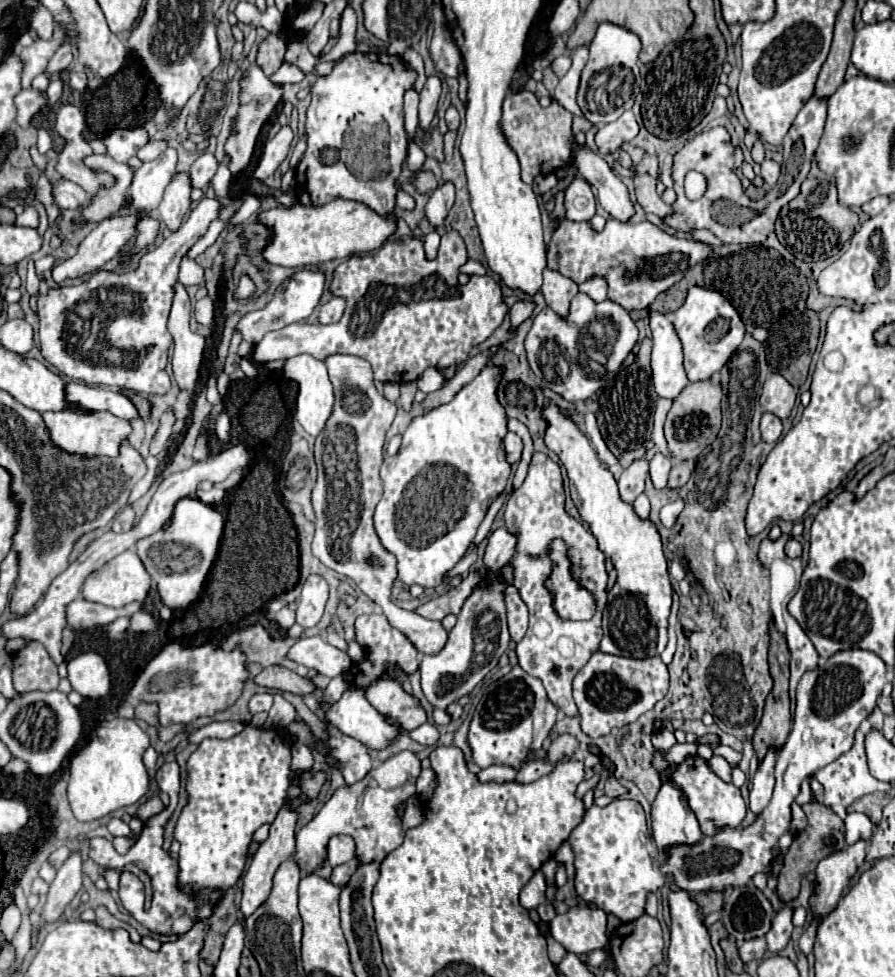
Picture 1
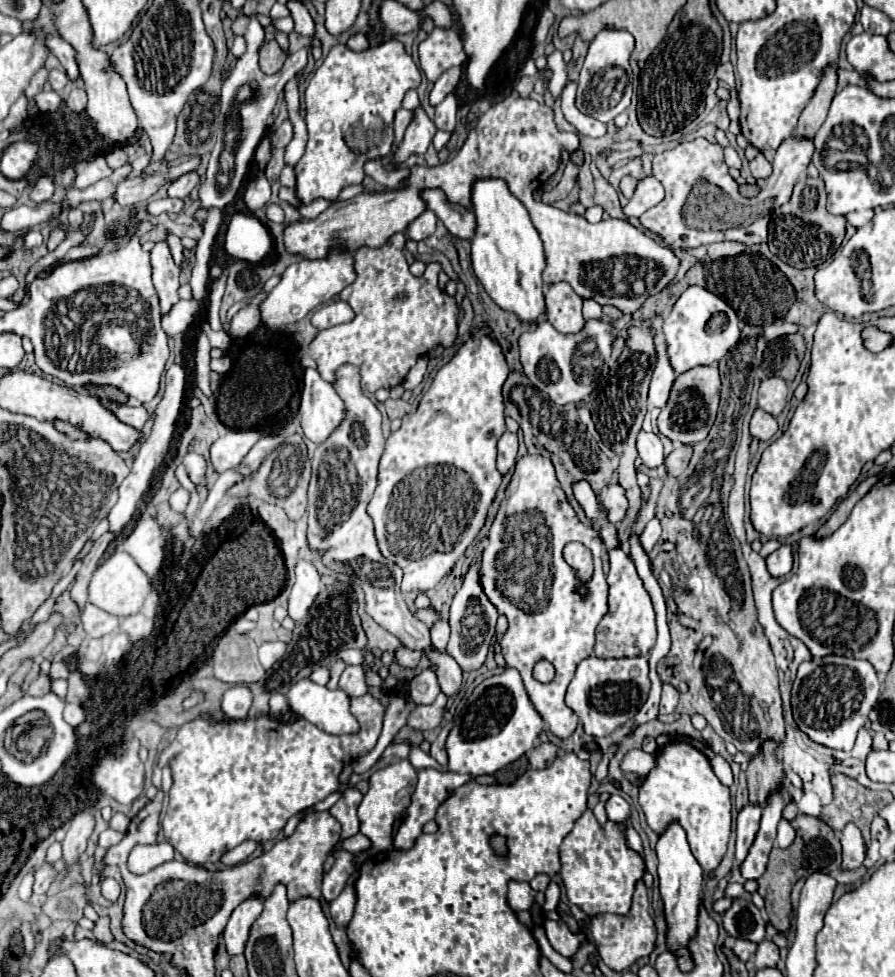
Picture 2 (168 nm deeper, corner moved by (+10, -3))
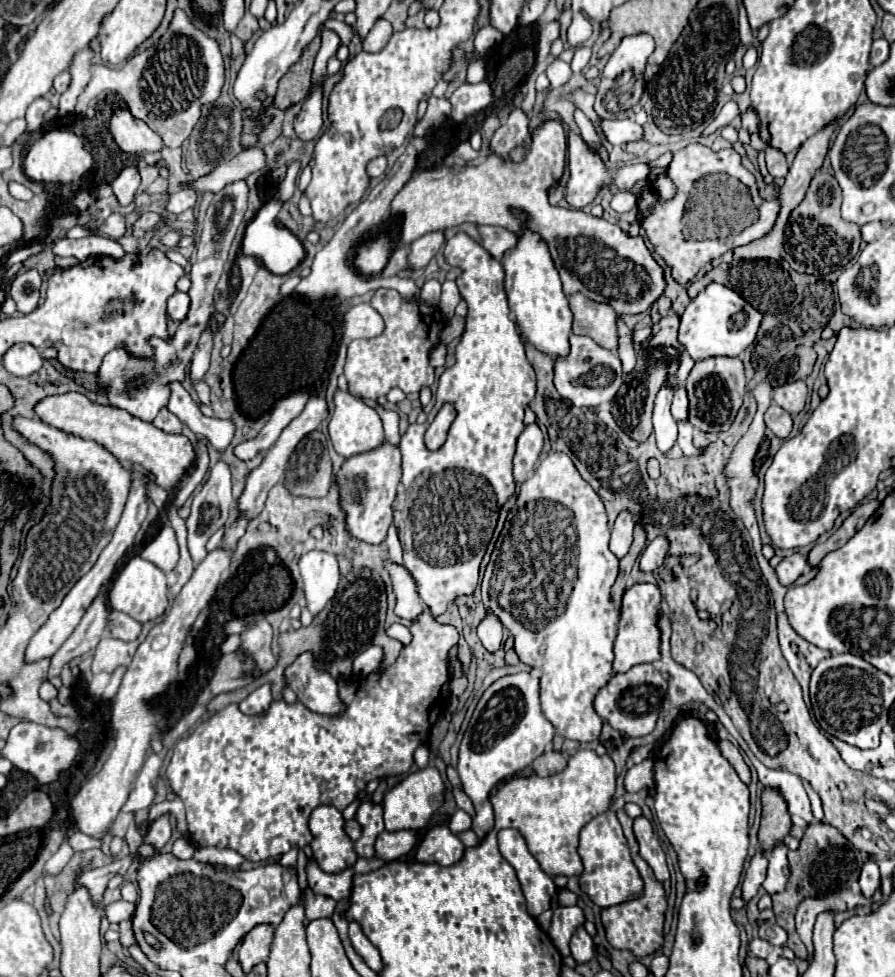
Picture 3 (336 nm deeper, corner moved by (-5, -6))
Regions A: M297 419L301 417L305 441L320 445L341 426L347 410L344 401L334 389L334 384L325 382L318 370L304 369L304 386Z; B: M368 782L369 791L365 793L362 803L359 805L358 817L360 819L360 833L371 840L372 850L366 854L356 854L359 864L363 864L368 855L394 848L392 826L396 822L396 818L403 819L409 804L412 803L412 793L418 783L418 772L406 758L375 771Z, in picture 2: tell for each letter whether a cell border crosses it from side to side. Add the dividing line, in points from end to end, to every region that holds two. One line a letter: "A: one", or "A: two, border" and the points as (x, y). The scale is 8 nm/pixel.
A: one
B: one

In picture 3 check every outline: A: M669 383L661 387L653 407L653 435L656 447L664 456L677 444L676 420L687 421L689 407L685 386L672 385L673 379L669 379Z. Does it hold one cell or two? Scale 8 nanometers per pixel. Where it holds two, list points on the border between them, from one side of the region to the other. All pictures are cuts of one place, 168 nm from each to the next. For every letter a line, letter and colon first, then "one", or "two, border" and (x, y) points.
A: two, border (675, 386), (672, 390), (670, 403), (670, 412), (675, 420)

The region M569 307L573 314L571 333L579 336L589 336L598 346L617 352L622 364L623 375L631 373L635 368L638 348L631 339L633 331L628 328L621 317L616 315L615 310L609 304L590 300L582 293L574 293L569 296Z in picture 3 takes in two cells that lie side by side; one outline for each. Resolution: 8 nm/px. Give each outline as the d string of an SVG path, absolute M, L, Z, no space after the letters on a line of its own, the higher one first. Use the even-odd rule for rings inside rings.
M582 293L569 296L573 314L571 333L589 336L598 346L615 351L618 347L616 320L619 318L609 304L590 300Z
M621 317L616 320L616 332L618 347L615 352L618 353L623 368L623 375L625 376L635 368L638 348L631 339L633 331L628 328Z

